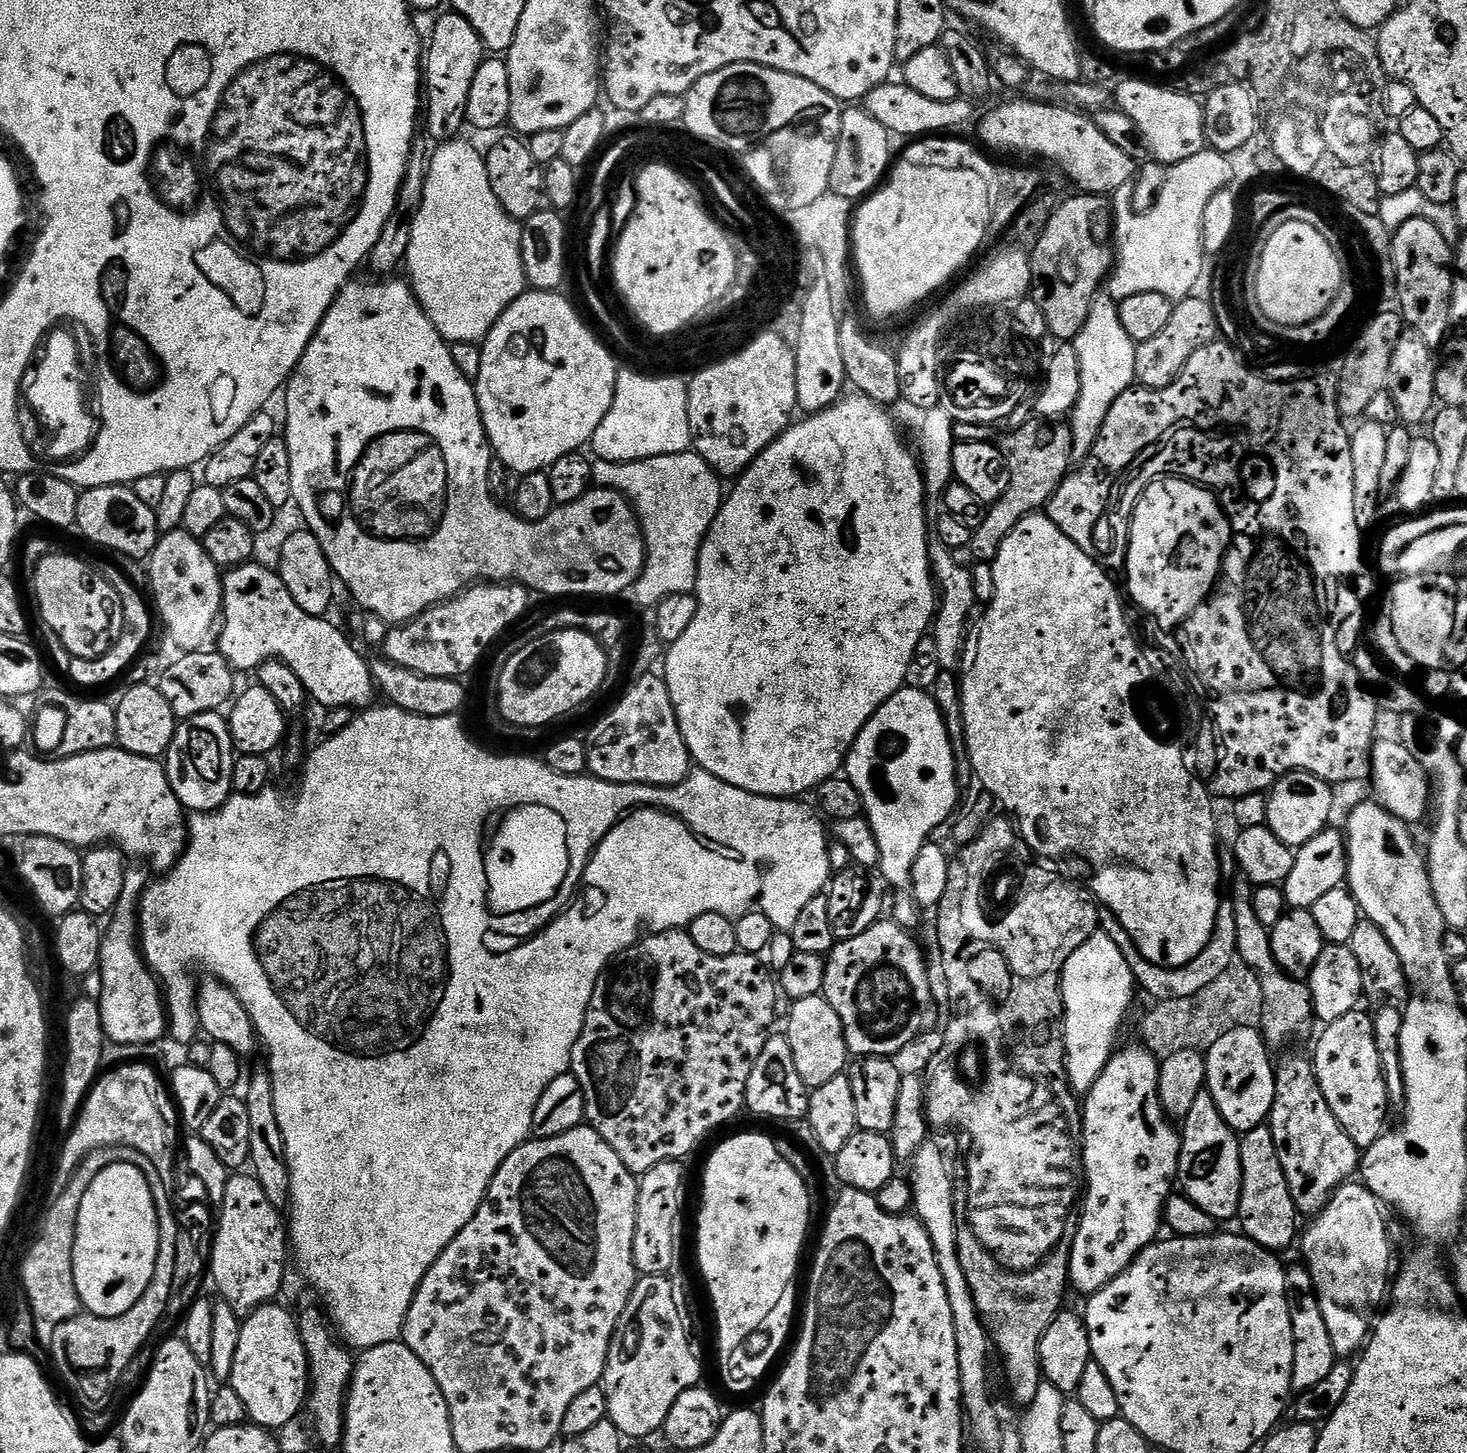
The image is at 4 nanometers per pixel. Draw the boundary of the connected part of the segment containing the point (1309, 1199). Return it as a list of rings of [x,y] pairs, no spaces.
[[[1307,1055],[1288,1056],[1281,1064],[1275,1065],[1274,1071],[1276,1093],[1266,1126],[1272,1131],[1274,1150],[1278,1150],[1278,1162],[1282,1162],[1282,1174],[1286,1174],[1286,1186],[1296,1203],[1297,1213],[1301,1217],[1311,1218],[1328,1205],[1329,1198],[1341,1184],[1351,1181],[1357,1175],[1362,1152],[1354,1146],[1354,1142],[1350,1142],[1348,1135],[1340,1129],[1336,1119],[1330,1114],[1319,1088],[1316,1087],[1316,1074]]]

